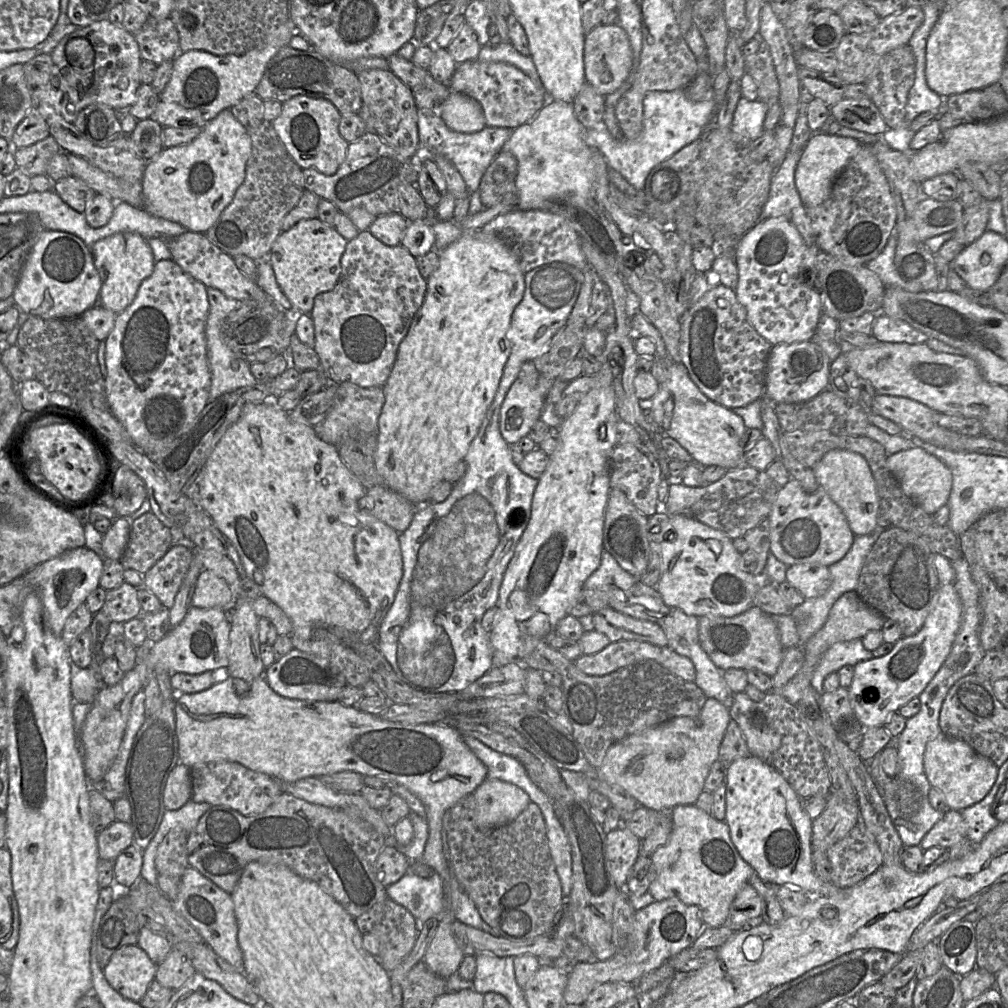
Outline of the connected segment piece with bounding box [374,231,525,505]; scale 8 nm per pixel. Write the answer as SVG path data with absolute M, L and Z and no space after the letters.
M480 231L465 232L458 240L438 252L438 267L427 279L424 301L399 345L391 373L382 387L385 401L378 418L377 445L374 454L376 470L383 478L385 485L414 505L422 505L428 501L432 488L443 481L446 469L458 461L464 460L471 442L476 437L495 397L505 364L511 353L511 342L508 339L511 316L525 292L525 273L520 268L517 256L506 243L494 235L484 235Z

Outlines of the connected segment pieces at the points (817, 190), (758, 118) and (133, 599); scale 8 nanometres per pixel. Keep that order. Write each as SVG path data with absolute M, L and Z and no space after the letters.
M815 132L801 151L795 171L795 184L806 208L813 208L823 203L830 195L832 186L851 158L862 144L851 137L829 135Z
M738 100L730 128L733 132L755 141L764 132L764 120L768 105L761 101Z
M125 581L119 587L107 590L101 610L113 623L124 623L140 617L142 611L137 590L135 586Z

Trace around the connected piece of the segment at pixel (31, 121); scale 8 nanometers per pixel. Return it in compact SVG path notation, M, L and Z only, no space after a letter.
M34 105L17 125L10 144L12 149L27 147L50 135L49 127Z

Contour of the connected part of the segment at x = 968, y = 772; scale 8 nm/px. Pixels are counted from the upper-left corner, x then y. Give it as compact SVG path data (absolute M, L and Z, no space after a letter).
M940 732L926 745L924 771L931 787L944 795L948 809L962 812L984 799L996 782L999 768L966 742Z

